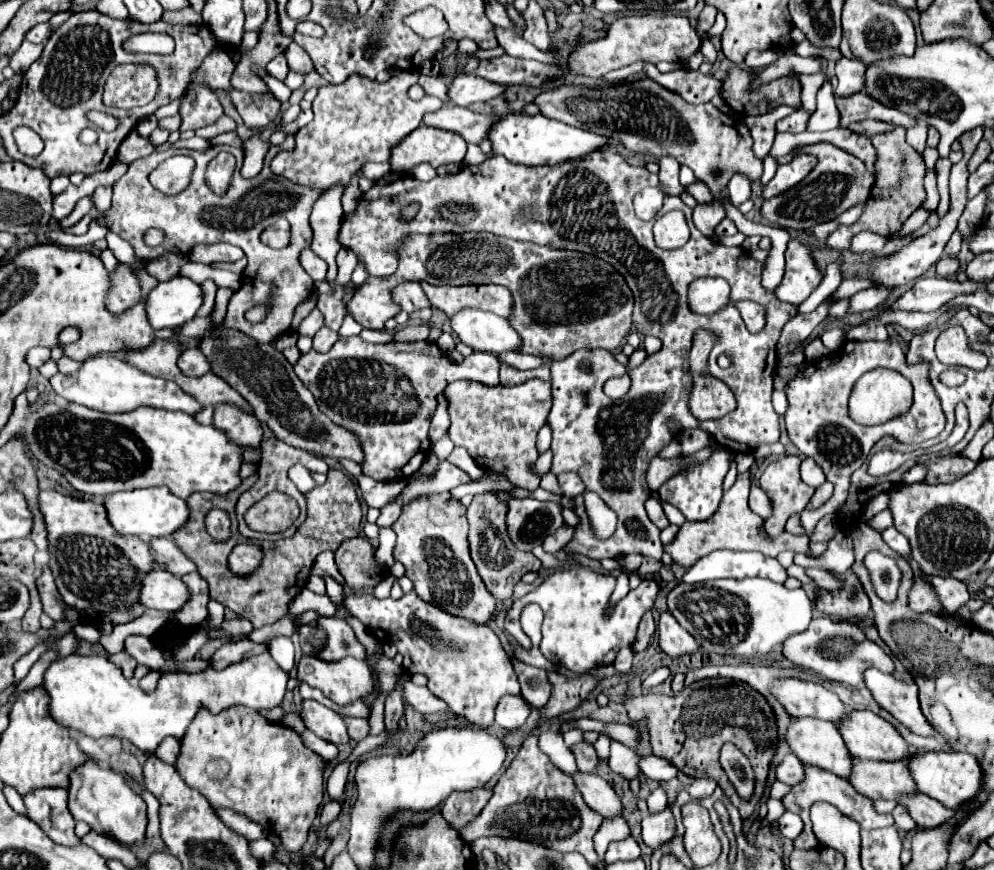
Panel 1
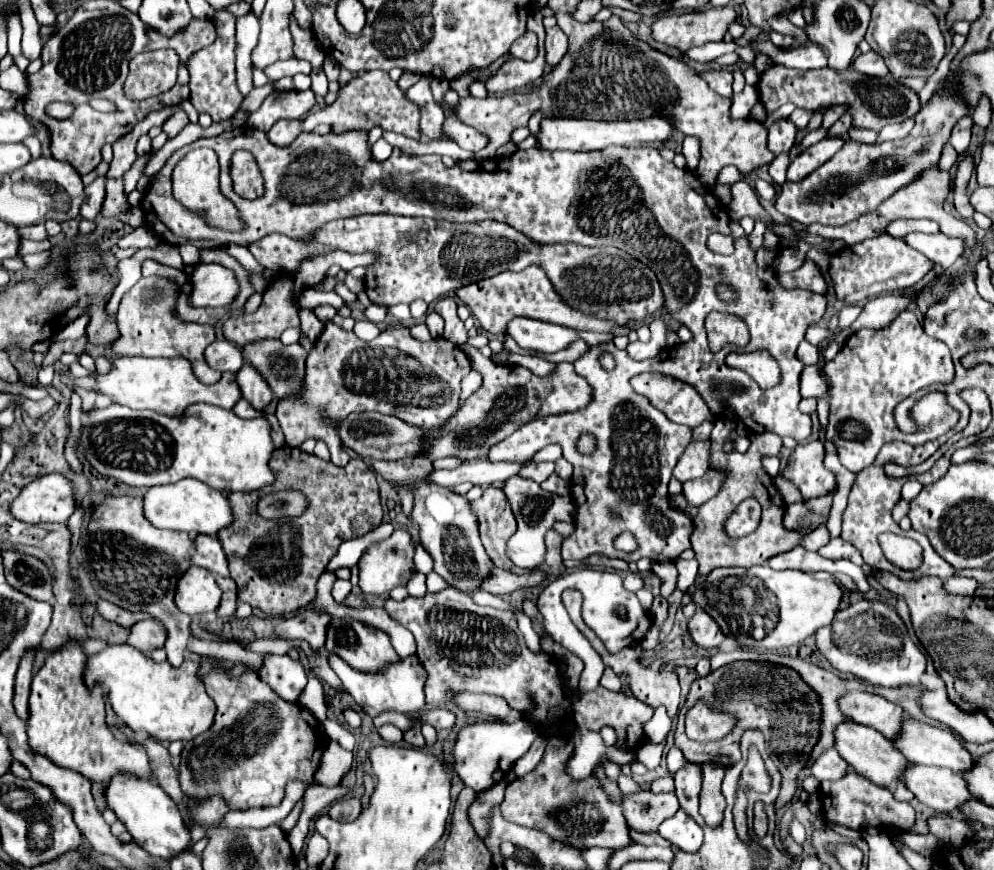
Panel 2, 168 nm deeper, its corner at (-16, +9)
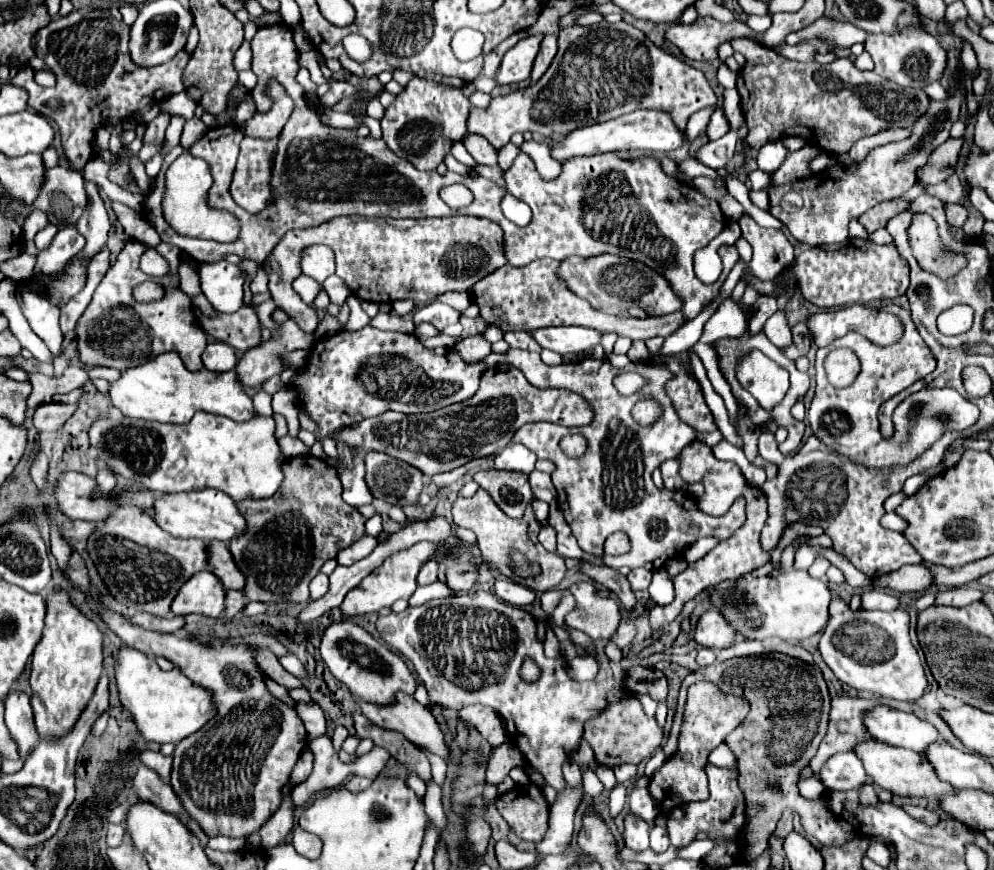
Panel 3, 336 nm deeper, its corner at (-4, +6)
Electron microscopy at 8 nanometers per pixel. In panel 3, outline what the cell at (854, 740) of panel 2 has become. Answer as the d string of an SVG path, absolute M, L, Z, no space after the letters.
M866 741L856 745L854 753L862 759L868 777L872 779L874 785L880 785L888 789L892 795L902 795L902 797L926 797L930 801L938 801L942 797L954 795L958 789L940 781L936 777L936 771L932 769L930 761L918 755L916 751L910 749L898 749L880 741Z

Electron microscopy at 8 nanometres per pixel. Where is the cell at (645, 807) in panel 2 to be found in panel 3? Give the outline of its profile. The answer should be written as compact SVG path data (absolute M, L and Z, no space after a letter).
M629 811L626 821L624 821L624 843L626 847L630 847L632 851L646 851L648 849L648 831L650 831L650 823L646 823L644 819L640 819L638 815L634 815Z

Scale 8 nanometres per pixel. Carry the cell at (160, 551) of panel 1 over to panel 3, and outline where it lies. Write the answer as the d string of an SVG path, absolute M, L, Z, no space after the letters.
M212 541L208 543L208 553L210 553L210 567L212 573L216 573L216 577L226 585L226 589L244 589L244 573L240 573L240 569L236 569L236 563L232 561L232 553L226 547L226 543L222 541Z

